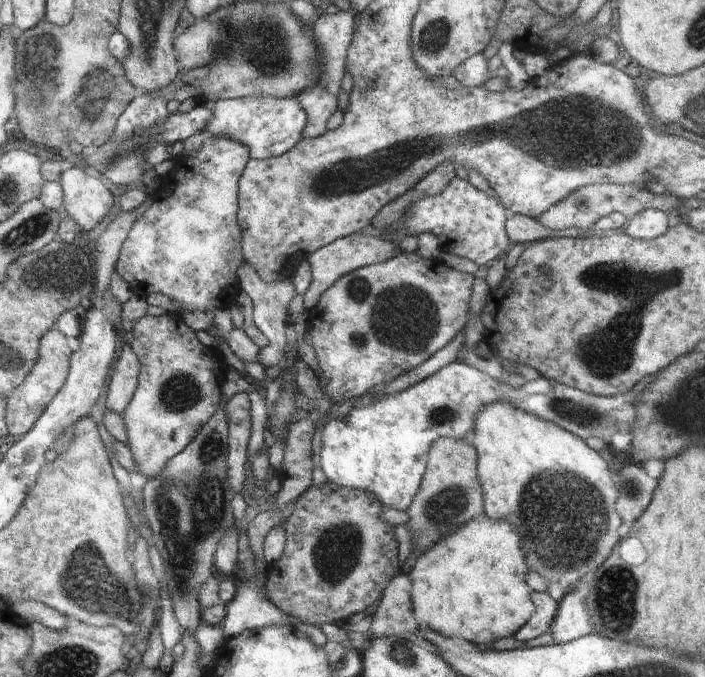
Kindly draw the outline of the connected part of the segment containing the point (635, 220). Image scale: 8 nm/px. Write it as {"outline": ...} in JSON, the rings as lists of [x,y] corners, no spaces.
{"outline":[[[646,209],[635,214],[628,222],[625,233],[635,239],[652,240],[668,229],[668,217],[658,209]]]}

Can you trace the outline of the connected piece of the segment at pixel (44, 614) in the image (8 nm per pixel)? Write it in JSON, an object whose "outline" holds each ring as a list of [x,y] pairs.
{"outline":[[[17,602],[7,604],[6,607],[31,624],[37,622],[57,631],[67,627],[66,616],[63,613],[54,610],[54,608],[48,608],[46,604],[40,604],[40,602]]]}

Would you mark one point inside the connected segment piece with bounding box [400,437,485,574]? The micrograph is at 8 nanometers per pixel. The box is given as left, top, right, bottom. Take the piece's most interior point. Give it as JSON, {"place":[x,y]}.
{"place":[450,494]}

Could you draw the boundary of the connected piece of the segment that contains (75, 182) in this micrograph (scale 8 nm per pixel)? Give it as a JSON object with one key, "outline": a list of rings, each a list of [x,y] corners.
{"outline":[[[81,166],[66,168],[58,181],[63,188],[63,210],[70,215],[82,235],[92,238],[92,228],[108,214],[114,204],[108,188]]]}

